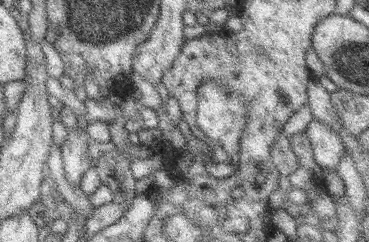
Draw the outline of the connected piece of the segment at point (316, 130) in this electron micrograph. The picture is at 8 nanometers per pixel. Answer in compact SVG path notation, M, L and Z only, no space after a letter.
M312 119L306 124L304 135L309 141L315 164L323 170L324 177L330 170L335 171L337 159L345 153L343 143L327 124Z

